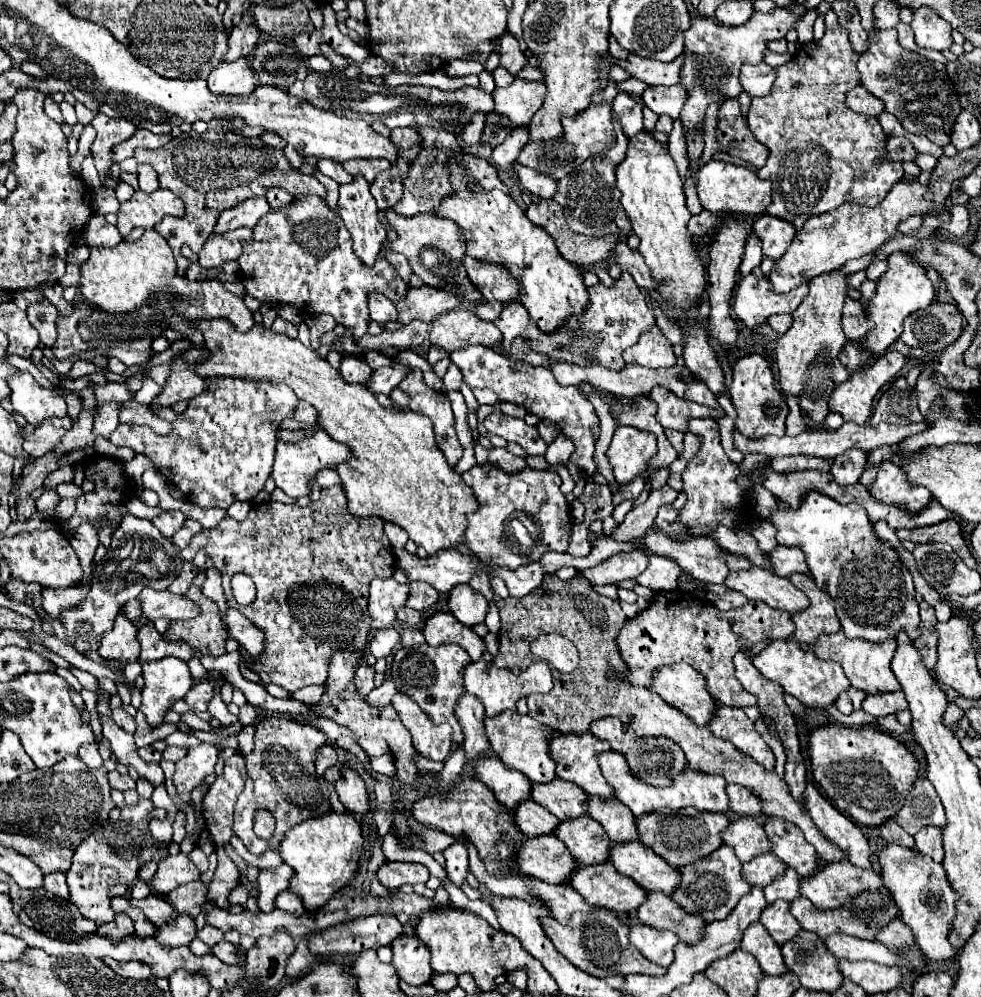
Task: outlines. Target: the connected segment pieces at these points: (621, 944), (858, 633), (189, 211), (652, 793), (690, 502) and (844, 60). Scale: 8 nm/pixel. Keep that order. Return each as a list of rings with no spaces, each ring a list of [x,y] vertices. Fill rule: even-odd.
[[[595,909],[591,913],[573,913],[573,919],[563,925],[553,917],[541,919],[545,935],[553,941],[555,949],[569,959],[581,971],[593,977],[609,977],[609,975],[629,975],[629,973],[645,973],[645,975],[665,975],[665,969],[651,963],[637,947],[629,943],[629,927],[607,909]]]
[[[809,491],[797,509],[791,509],[787,501],[777,499],[777,509],[767,517],[777,529],[777,543],[785,547],[801,547],[807,555],[807,565],[813,573],[817,587],[827,591],[837,605],[837,619],[841,629],[849,639],[865,639],[871,643],[883,643],[889,637],[897,637],[899,631],[905,631],[911,641],[915,641],[919,633],[919,605],[915,601],[915,587],[909,569],[899,561],[897,553],[889,547],[881,547],[877,543],[877,535],[873,533],[873,525],[869,525],[867,513],[861,505],[841,505],[831,497]]]
[[[207,129],[197,137],[183,133],[153,151],[135,149],[135,159],[153,165],[159,175],[159,187],[173,191],[185,203],[185,217],[166,216],[155,226],[173,249],[179,275],[185,275],[185,269],[191,263],[181,255],[181,247],[187,245],[193,253],[199,253],[225,209],[235,207],[249,197],[265,195],[267,189],[275,185],[287,189],[293,197],[311,193],[325,195],[325,187],[313,175],[303,175],[299,169],[293,169],[283,151],[265,147],[259,137],[245,139],[225,129]]]
[[[603,751],[601,755],[597,755],[597,761],[599,761],[603,777],[615,789],[615,797],[621,803],[625,803],[635,817],[649,813],[649,811],[655,811],[655,809],[661,809],[661,807],[681,809],[681,807],[691,805],[699,811],[713,811],[713,813],[725,813],[729,809],[729,799],[725,795],[727,783],[721,775],[711,775],[711,773],[703,773],[703,771],[695,771],[695,769],[687,767],[685,771],[681,771],[673,777],[671,787],[653,787],[653,785],[645,783],[643,779],[635,777],[631,773],[631,767],[629,767],[625,755],[619,755],[617,751]]]
[[[705,417],[705,419],[689,419],[689,431],[695,433],[701,439],[701,447],[697,455],[687,463],[683,471],[683,491],[687,493],[687,503],[679,511],[679,521],[689,527],[691,535],[701,535],[709,531],[709,527],[721,523],[727,527],[737,527],[747,518],[748,503],[745,503],[745,491],[739,489],[735,479],[741,475],[737,465],[727,459],[721,447],[719,439],[719,427],[717,421]],[[745,509],[745,515],[743,515]]]
[[[827,11],[823,39],[803,45],[789,63],[777,67],[777,83],[773,83],[771,95],[751,101],[747,115],[749,129],[769,149],[765,167],[757,171],[761,179],[769,179],[773,183],[773,203],[767,213],[787,219],[797,227],[797,231],[811,215],[833,211],[845,201],[875,207],[883,201],[893,183],[903,177],[901,161],[885,159],[887,135],[883,133],[877,117],[855,113],[845,103],[845,93],[861,83],[857,59],[859,55],[853,51],[847,31],[837,23],[837,15]]]

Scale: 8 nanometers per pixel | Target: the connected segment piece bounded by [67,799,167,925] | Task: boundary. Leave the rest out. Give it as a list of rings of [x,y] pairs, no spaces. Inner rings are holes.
[[[141,799],[137,807],[125,807],[117,809],[109,815],[109,819],[101,825],[99,831],[89,835],[85,843],[81,843],[75,849],[71,869],[67,871],[67,885],[69,885],[69,901],[81,911],[83,917],[95,921],[97,925],[109,923],[115,917],[115,911],[111,909],[111,897],[125,895],[131,885],[137,879],[137,871],[141,863],[145,861],[159,861],[167,855],[167,851],[159,845],[155,845],[153,837],[149,835],[147,823],[149,823],[149,811],[153,809],[151,801]],[[101,877],[121,877],[121,883],[117,885],[111,879]]]

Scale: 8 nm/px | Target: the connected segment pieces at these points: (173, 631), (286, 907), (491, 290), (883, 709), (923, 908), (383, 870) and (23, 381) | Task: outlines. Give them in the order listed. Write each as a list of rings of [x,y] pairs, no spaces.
[[[191,585],[185,593],[191,601],[195,601],[201,609],[201,613],[195,619],[187,621],[171,621],[169,629],[163,633],[167,641],[183,641],[193,651],[195,657],[211,655],[219,657],[225,653],[225,641],[229,635],[225,635],[225,629],[221,627],[219,619],[219,607],[203,595],[203,589],[197,585]]]
[[[283,891],[279,897],[277,897],[277,907],[283,909],[283,911],[289,911],[293,915],[303,915],[305,913],[305,907],[303,907],[303,901],[299,895],[295,895],[293,891]]]
[[[463,257],[463,265],[469,281],[483,295],[485,301],[507,303],[517,297],[517,281],[501,267],[489,267],[489,263],[477,263],[477,259]]]
[[[895,691],[895,693],[879,693],[879,695],[867,695],[863,701],[863,711],[871,713],[873,717],[885,717],[897,711],[907,709],[907,701],[903,691]]]
[[[897,843],[885,845],[879,851],[877,859],[881,867],[883,885],[889,889],[893,901],[901,909],[901,919],[913,931],[915,941],[921,947],[923,955],[931,961],[953,959],[957,951],[953,951],[953,945],[947,941],[947,933],[949,933],[949,919],[953,919],[957,895],[949,891],[943,867],[933,859],[929,859],[929,855],[921,855],[919,851],[907,849]]]
[[[385,861],[379,867],[377,877],[389,891],[395,891],[405,883],[427,883],[429,869],[425,865],[419,865],[419,863]]]
[[[17,371],[9,379],[13,409],[31,425],[39,425],[51,417],[65,417],[67,403],[53,389],[41,387],[27,371]]]

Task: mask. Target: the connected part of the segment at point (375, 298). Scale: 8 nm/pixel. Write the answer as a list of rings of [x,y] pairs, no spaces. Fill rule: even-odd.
[[[371,293],[369,295],[369,311],[371,311],[371,319],[377,321],[377,323],[385,325],[389,321],[397,321],[395,303],[381,293]]]

